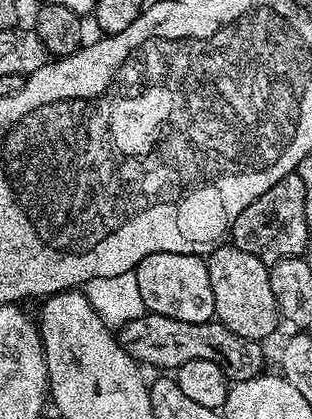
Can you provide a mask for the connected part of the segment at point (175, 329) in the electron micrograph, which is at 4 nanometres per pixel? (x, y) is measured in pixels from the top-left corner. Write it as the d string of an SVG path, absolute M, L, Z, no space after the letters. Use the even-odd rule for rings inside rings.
M146 313L140 319L132 319L132 323L123 325L117 330L116 336L124 351L128 351L134 361L143 367L155 365L156 368L162 369L158 371L177 371L191 359L208 359L216 363L216 367L220 367L220 371L224 371L224 375L231 382L235 382L259 376L263 372L262 364L266 361L265 355L262 354L263 346L259 342L244 339L244 335L236 335L236 331L228 331L228 327L224 327L217 319L204 323L180 323L180 319L168 319L168 315Z

